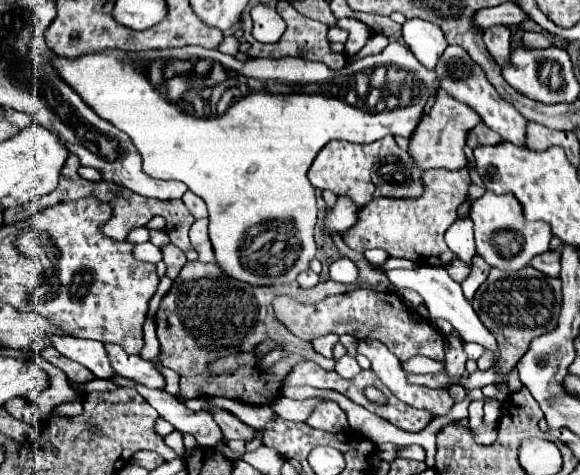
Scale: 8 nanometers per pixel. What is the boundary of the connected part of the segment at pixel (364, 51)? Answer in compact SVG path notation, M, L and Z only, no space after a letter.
M374 34L369 38L365 46L354 56L348 58L348 63L354 63L354 61L380 53L387 45L389 40L386 36L380 34Z

